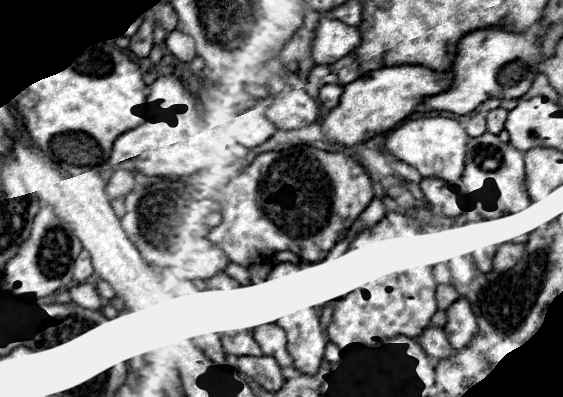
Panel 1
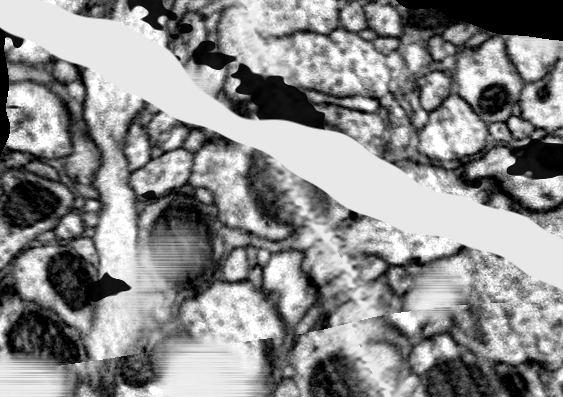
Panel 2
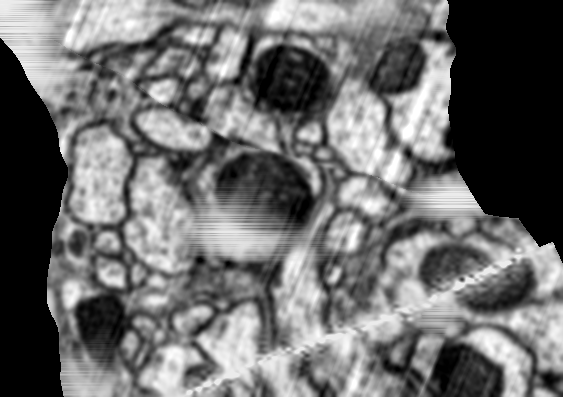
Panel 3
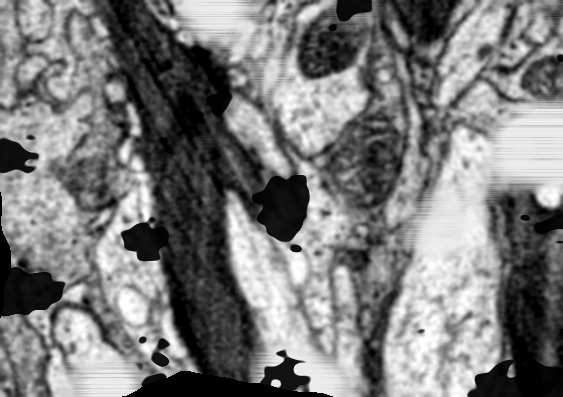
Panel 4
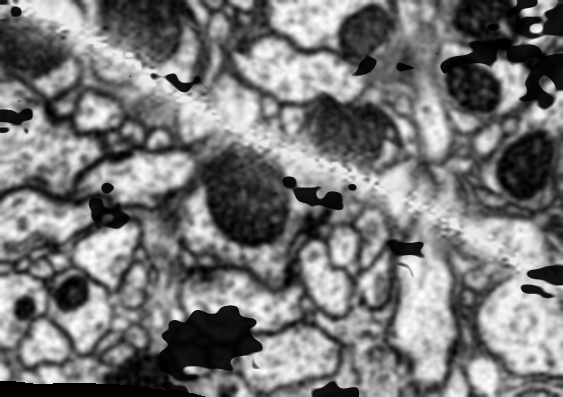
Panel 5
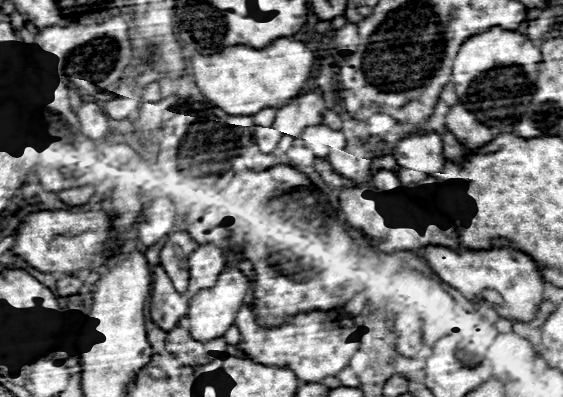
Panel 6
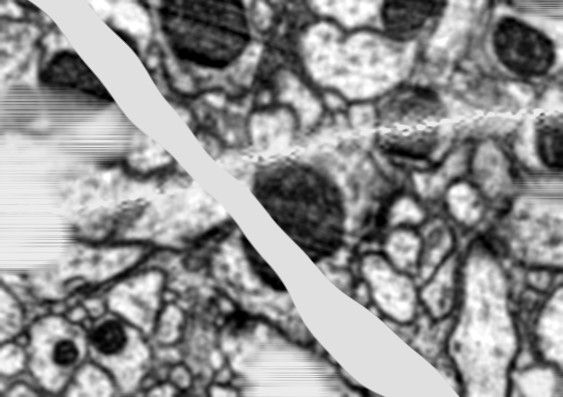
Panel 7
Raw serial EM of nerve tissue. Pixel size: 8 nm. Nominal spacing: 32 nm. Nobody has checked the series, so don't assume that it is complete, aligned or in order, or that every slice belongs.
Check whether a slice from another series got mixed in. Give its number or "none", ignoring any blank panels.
4

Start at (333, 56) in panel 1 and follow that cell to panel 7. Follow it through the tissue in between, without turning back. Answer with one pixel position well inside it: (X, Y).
(150, 149)

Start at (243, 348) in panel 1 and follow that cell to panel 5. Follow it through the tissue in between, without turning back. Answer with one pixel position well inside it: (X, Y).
(372, 226)

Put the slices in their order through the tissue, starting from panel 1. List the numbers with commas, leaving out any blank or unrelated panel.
1, 2, 3, 5, 6, 7

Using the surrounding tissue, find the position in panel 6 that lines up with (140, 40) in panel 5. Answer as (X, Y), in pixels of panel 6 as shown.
(401, 70)

